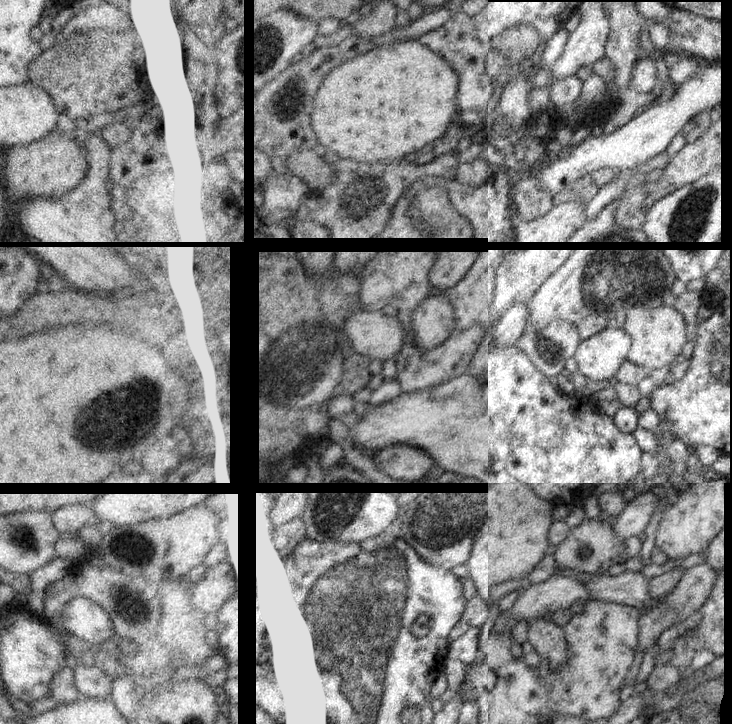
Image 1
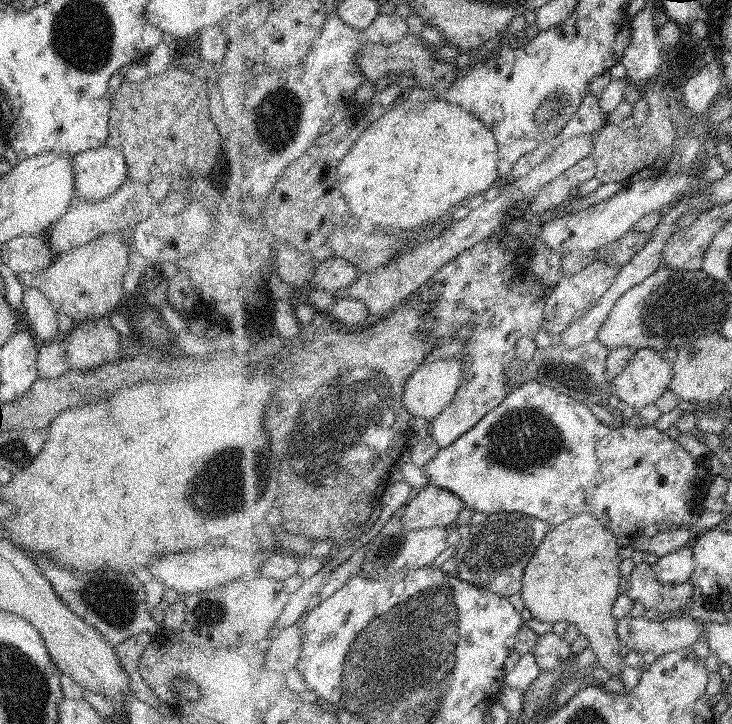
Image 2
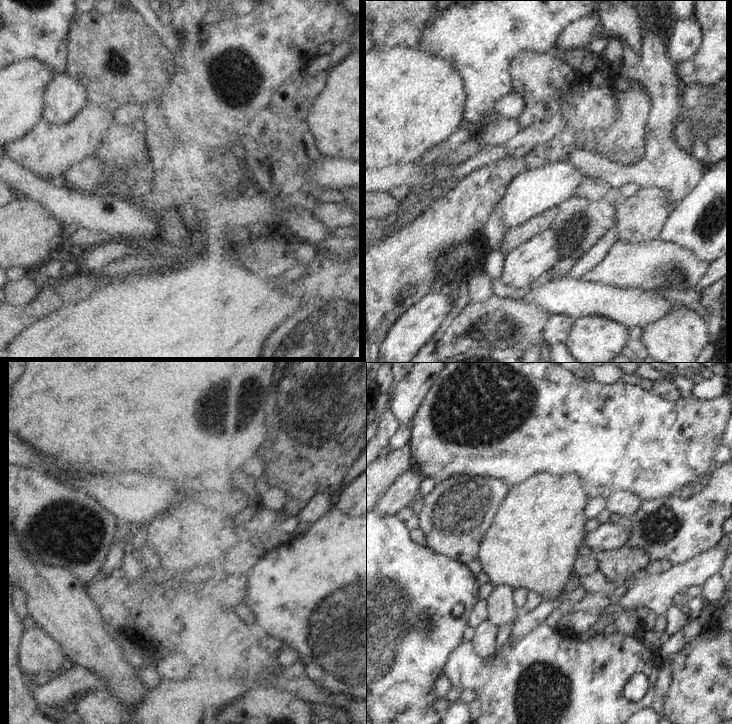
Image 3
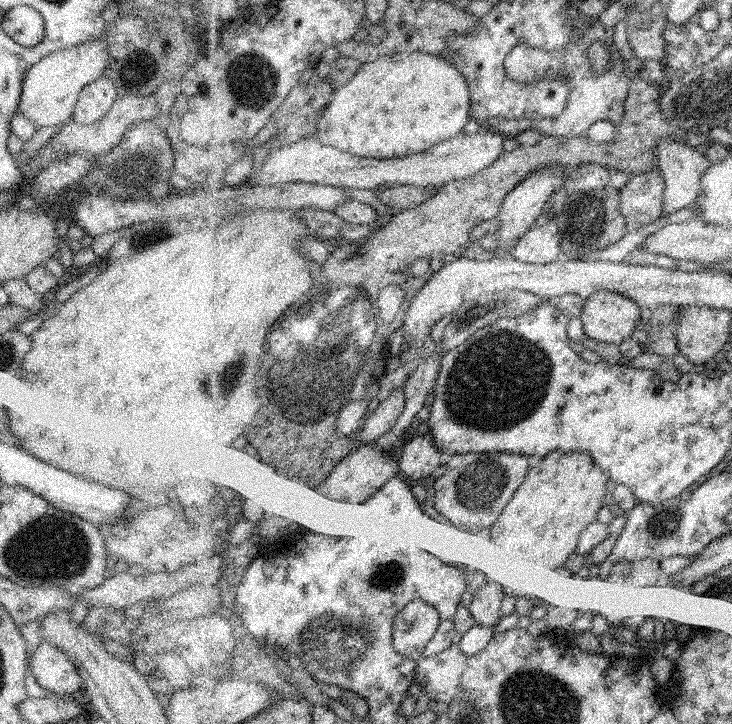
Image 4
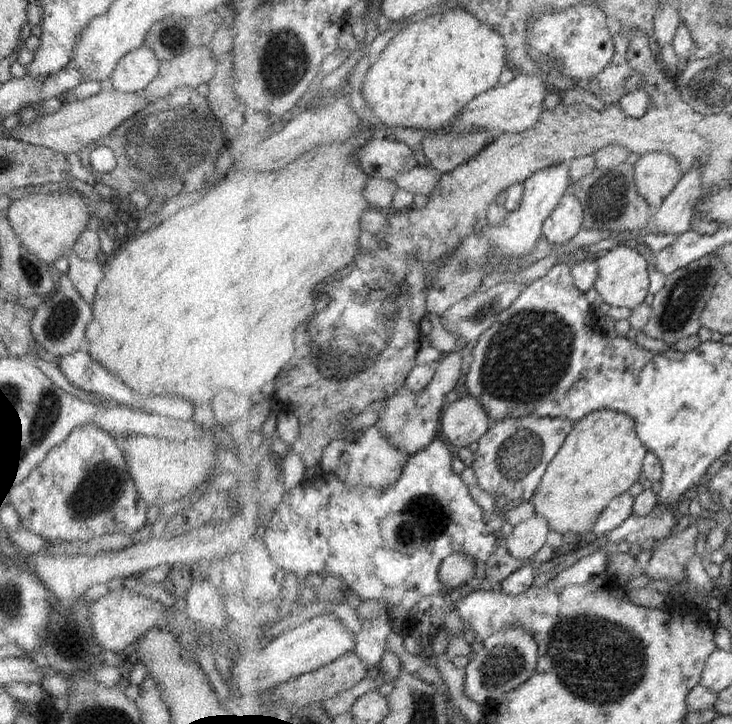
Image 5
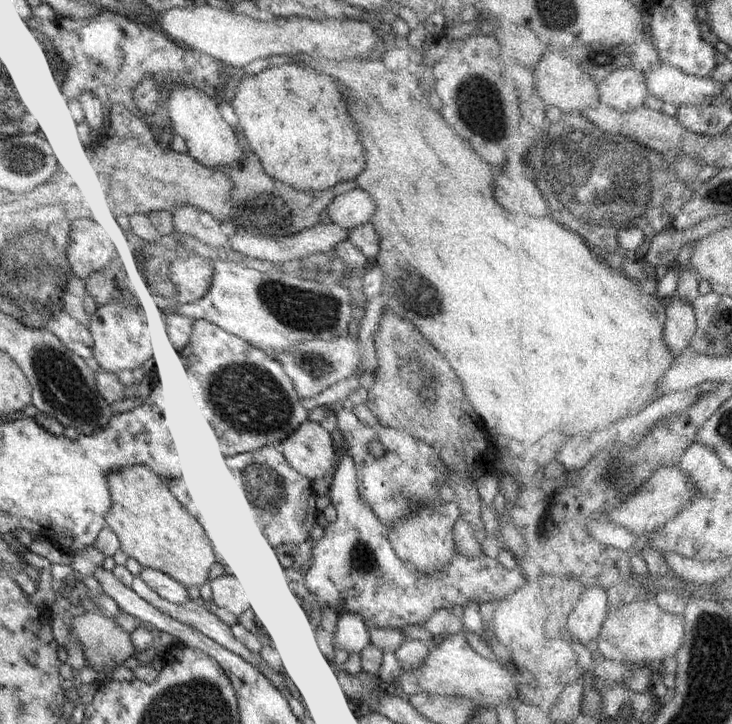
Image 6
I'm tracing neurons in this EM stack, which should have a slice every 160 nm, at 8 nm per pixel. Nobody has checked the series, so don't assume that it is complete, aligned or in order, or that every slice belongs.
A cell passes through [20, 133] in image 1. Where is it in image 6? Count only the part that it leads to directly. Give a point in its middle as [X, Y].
[625, 89]

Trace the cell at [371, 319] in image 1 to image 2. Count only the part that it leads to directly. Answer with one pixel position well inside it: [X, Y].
[432, 387]

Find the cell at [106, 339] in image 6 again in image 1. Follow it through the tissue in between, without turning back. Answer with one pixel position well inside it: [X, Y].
[602, 358]

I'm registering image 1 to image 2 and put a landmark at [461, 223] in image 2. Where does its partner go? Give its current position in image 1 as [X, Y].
[432, 163]

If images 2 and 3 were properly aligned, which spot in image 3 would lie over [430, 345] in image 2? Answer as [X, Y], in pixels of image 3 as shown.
[394, 299]

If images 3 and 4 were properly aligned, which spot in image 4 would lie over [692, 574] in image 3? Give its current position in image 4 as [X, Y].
[697, 569]

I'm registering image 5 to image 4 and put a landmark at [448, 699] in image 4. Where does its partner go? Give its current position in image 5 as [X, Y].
[491, 645]

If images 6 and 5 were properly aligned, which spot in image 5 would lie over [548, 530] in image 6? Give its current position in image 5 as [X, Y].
[230, 476]

